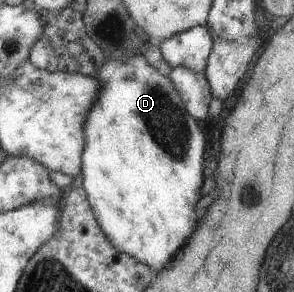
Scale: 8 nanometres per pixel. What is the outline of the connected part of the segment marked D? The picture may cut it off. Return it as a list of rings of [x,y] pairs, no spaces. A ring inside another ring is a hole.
[[[135,56],[133,60],[129,57],[124,63],[119,61],[107,60],[97,72],[95,72],[95,81],[100,84],[98,94],[95,95],[94,103],[86,112],[86,119],[82,128],[84,134],[84,147],[81,153],[81,184],[82,189],[86,192],[88,203],[91,205],[93,216],[103,231],[103,234],[108,238],[111,246],[115,250],[128,254],[137,262],[148,266],[156,274],[159,272],[165,263],[168,263],[175,252],[187,242],[187,236],[195,230],[195,226],[199,224],[199,214],[195,212],[195,204],[199,200],[199,192],[201,192],[201,184],[203,184],[203,150],[205,150],[205,138],[201,134],[201,130],[197,127],[196,120],[186,113],[183,108],[183,103],[178,97],[178,92],[168,79],[168,76],[163,76],[157,69],[151,68],[148,62]]]

